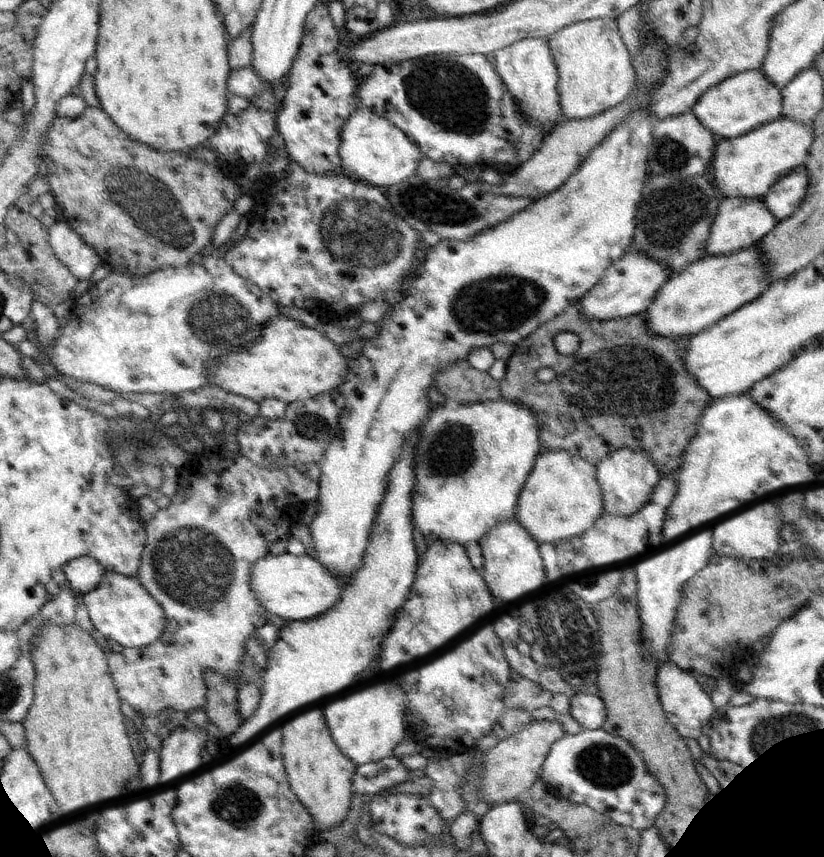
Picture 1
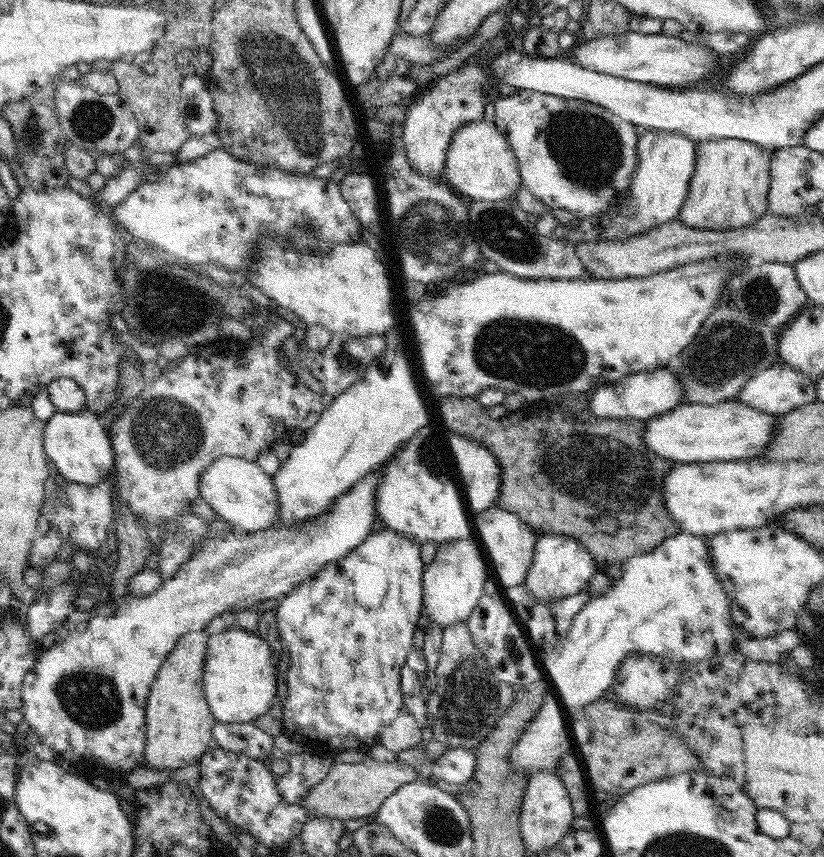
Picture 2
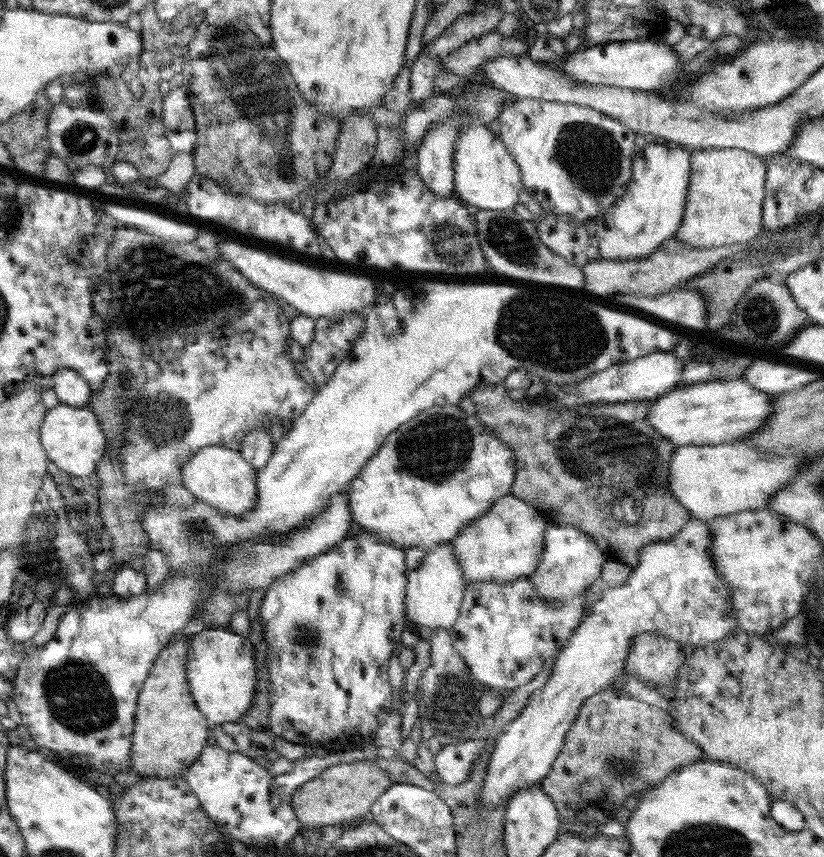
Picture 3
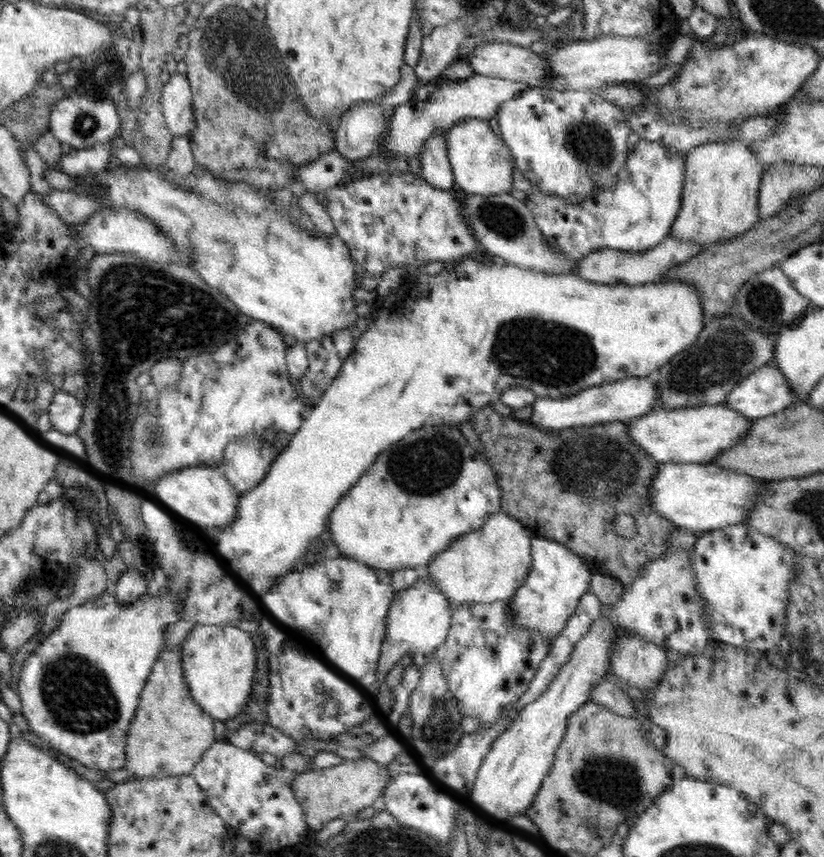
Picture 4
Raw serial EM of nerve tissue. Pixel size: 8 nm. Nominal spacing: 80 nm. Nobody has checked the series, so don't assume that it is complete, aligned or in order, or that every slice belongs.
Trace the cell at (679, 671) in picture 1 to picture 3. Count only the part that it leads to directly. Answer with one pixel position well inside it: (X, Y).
(533, 821)

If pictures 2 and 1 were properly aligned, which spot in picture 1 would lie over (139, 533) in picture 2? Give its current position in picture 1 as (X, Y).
(215, 667)

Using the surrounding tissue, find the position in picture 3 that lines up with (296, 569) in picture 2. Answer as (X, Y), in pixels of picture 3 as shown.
(286, 565)

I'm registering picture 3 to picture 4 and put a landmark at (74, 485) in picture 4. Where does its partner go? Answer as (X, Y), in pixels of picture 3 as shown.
(67, 489)

